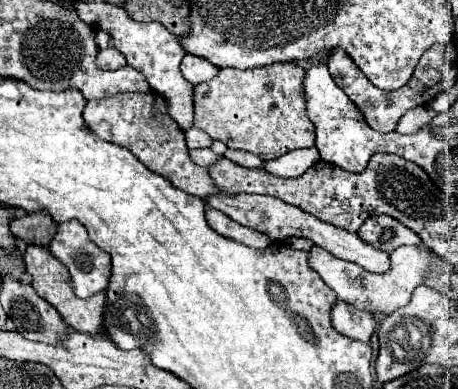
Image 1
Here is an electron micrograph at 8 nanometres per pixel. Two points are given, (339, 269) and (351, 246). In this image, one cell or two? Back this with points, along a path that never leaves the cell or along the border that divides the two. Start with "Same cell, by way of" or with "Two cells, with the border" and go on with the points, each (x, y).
Two cells, with the border (314, 245), (324, 248), (335, 258), (359, 264), (367, 272), (378, 275), (385, 275), (391, 270), (390, 253)

